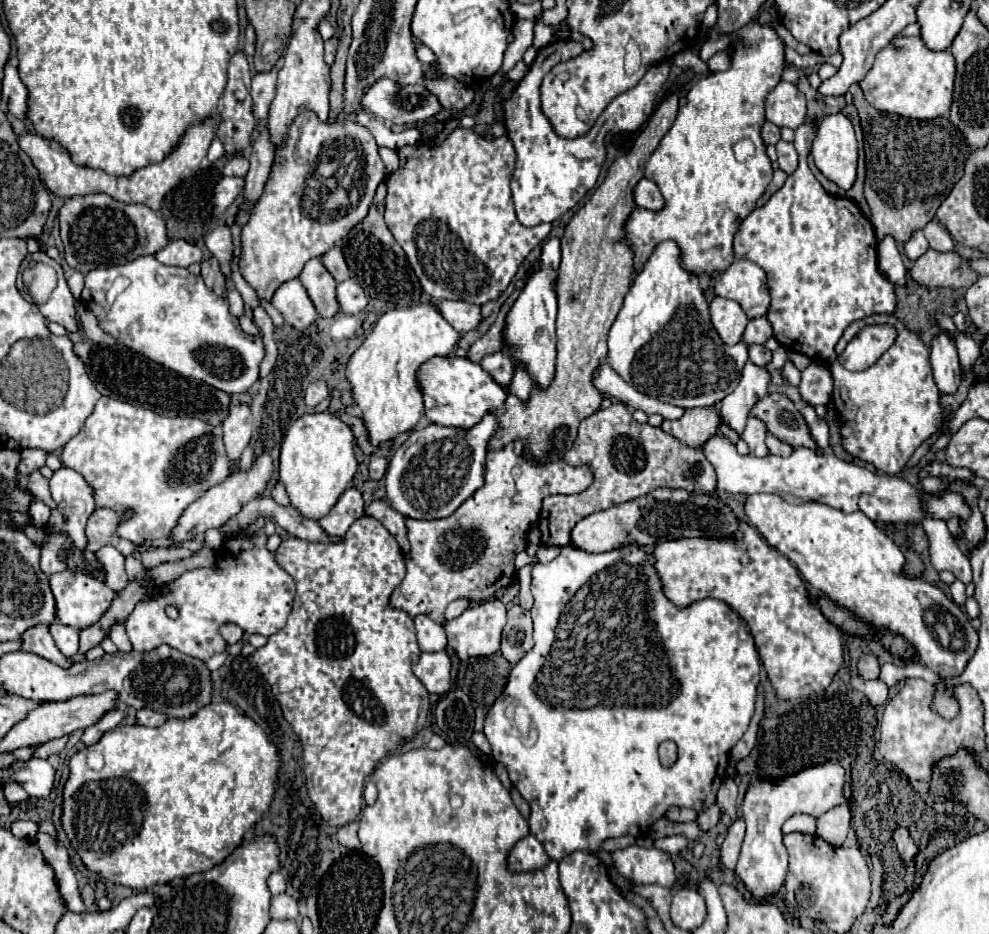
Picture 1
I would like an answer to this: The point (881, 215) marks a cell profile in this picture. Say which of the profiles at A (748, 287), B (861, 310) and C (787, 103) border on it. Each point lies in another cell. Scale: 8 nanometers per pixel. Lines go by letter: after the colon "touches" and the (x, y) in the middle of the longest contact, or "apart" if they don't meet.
A: apart
B: touches (872, 230)
C: apart

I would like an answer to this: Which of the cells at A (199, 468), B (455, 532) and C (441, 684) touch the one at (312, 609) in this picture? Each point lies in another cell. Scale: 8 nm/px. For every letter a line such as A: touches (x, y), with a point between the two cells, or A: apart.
A: apart
B: touches (395, 587)
C: touches (415, 674)

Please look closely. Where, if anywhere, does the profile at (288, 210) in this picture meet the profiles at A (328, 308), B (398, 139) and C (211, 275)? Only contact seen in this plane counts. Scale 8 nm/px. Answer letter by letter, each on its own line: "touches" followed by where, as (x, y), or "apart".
A: touches (306, 262)
B: touches (367, 128)
C: apart

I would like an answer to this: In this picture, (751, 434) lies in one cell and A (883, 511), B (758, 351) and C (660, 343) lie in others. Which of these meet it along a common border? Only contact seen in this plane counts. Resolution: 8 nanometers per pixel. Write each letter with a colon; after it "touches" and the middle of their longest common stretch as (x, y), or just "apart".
A: touches (758, 456)
B: apart
C: apart

